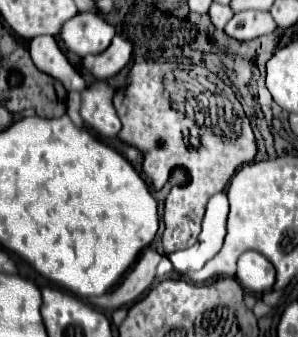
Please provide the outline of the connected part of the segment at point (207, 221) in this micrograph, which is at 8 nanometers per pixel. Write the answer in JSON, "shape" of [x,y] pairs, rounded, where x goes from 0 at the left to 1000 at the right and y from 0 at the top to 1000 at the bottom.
{"shape":[[[755,573],[715,579],[715,591],[695,602],[691,614],[695,626],[688,626],[681,668],[674,668],[681,680],[674,680],[661,721],[638,739],[564,760],[584,798],[607,813],[638,789],[648,804],[668,804],[748,733],[748,709],[762,685],[762,632],[768,632],[762,579]]]}

